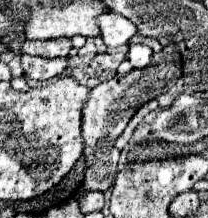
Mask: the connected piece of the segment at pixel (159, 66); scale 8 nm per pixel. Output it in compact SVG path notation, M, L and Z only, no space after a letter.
M165 47L163 51L155 53L151 59L153 61L149 63L149 67L141 71L131 71L125 77L115 75L113 79L91 89L89 101L85 103L85 111L83 111L83 143L85 143L83 153L87 155L87 169L81 191L75 195L77 201L81 201L87 191L103 193L113 185L113 175L117 175L117 159L119 159L119 151L113 147L115 139L123 133L127 121L143 103L155 99L157 91L165 91L173 87L177 77L181 75L181 57L177 55L175 47Z

